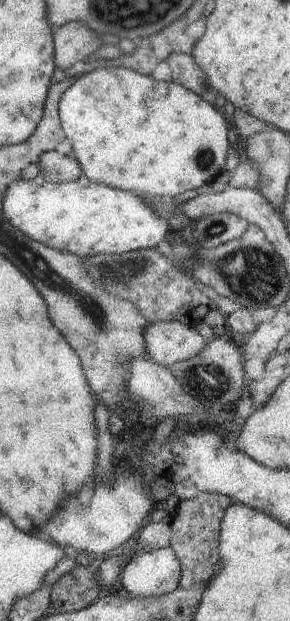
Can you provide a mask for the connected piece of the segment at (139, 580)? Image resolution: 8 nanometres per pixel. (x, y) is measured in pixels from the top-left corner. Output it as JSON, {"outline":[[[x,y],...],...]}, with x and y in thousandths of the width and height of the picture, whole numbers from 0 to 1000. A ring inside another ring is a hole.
{"outline":[[[593,879],[521,887],[490,884],[469,887],[452,895],[452,902],[424,913],[407,939],[462,963],[545,963],[600,955],[621,945],[631,928],[631,911]]]}

